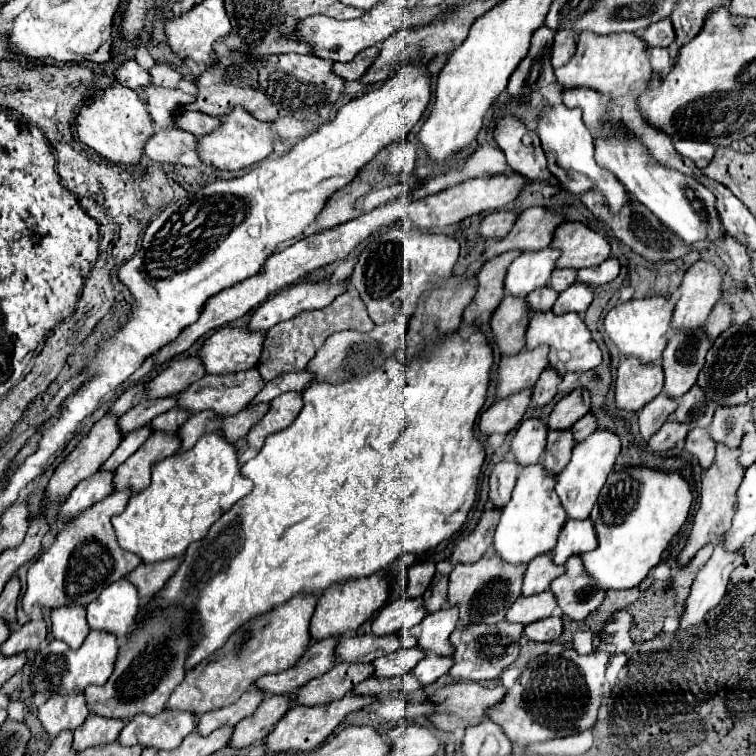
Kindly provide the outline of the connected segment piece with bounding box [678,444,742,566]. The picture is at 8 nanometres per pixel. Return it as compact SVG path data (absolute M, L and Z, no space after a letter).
M722 444L716 446L716 458L714 464L702 474L702 486L700 486L700 508L696 510L692 530L686 536L686 542L678 554L678 566L688 564L694 554L704 548L706 544L718 542L722 532L730 526L730 516L734 512L734 492L738 490L738 484L742 482L742 466L738 464L738 450L730 450Z

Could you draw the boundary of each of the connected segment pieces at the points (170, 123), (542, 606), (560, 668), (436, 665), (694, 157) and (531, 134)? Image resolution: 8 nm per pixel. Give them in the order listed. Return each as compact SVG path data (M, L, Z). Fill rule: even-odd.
M150 84L144 88L148 94L148 112L158 130L170 130L176 126L178 114L184 110L184 106L192 104L196 98L192 94L186 94L182 90L170 90L156 84Z
M550 590L538 594L538 596L530 596L530 598L524 598L520 596L512 608L508 610L506 614L506 620L508 622L520 622L520 624L530 624L530 622L536 622L536 620L542 620L542 618L548 618L556 612L556 600L552 596Z
M564 650L556 656L542 656L538 666L534 670L528 668L528 672L524 672L508 690L502 704L490 708L490 720L502 726L504 734L518 746L538 744L592 728L596 724L602 696L610 692L610 682L604 678L610 656L610 652L580 656L574 650Z
M424 656L424 660L420 660L414 666L412 674L420 682L420 686L428 686L436 682L440 676L444 676L448 670L450 670L450 656Z
M678 140L674 146L676 146L676 150L678 150L682 156L690 158L690 160L696 164L696 168L700 168L700 170L710 164L710 160L714 158L714 152L716 152L716 146L706 144L706 142Z
M502 118L494 132L494 138L506 154L508 166L528 178L530 182L542 182L558 186L558 180L546 168L546 156L540 146L540 138L534 130L528 130L516 118Z

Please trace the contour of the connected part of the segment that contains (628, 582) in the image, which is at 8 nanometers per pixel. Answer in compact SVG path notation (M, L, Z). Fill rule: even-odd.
M644 466L612 472L590 514L598 548L580 554L588 576L604 590L638 586L660 562L662 552L686 522L690 504L690 486L678 472L660 472Z

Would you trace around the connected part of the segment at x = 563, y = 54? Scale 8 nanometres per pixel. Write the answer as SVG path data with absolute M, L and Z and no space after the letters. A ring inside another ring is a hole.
M556 32L554 44L552 44L552 66L560 68L570 62L570 56L574 56L576 50L576 36L574 32Z

